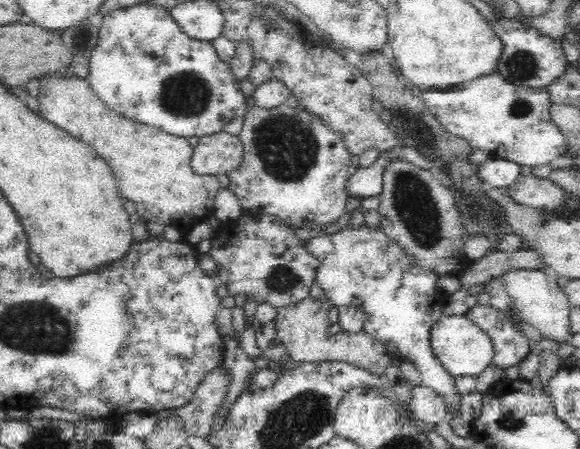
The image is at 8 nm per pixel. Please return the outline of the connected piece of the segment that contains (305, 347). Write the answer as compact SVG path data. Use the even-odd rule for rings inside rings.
M308 295L300 301L277 309L274 320L275 332L293 361L298 362L298 364L304 362L345 361L385 376L386 368L393 360L386 346L366 331L362 345L346 341L346 335L332 335L332 332L330 332L331 323L328 320L328 309L332 309L332 307L334 307L334 302L328 300L328 296L314 299L314 297Z

